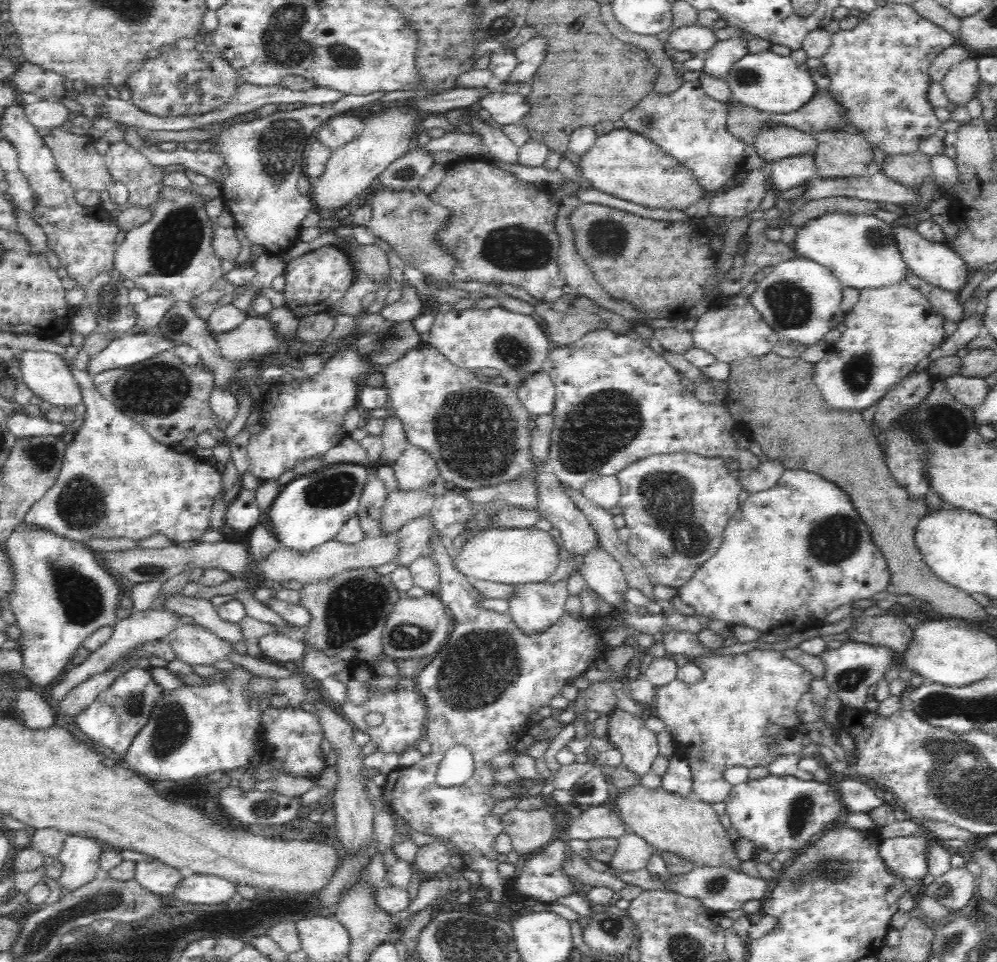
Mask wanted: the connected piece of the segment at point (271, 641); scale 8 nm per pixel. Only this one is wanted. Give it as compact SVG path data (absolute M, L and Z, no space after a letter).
M285 631L261 636L259 647L264 656L270 656L273 660L279 660L282 663L294 662L300 665L307 653L304 643Z

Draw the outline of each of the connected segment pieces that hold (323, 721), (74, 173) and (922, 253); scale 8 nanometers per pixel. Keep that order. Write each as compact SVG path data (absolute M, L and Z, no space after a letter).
M310 683L308 684L307 698L312 702L314 715L319 720L323 738L330 743L332 752L336 755L334 765L338 767L338 782L331 793L332 809L343 854L347 855L350 852L360 850L362 844L366 844L370 834L372 834L376 811L372 799L368 797L366 783L364 783L364 780L371 777L372 772L368 771L364 766L364 757L366 755L363 753L363 747L359 746L354 739L355 728L342 715L334 711L332 707L326 705L318 695L315 686Z
M55 128L43 137L45 144L52 153L54 165L60 171L64 182L70 183L74 192L78 190L92 190L102 192L107 190L114 180L108 170L104 155L100 155L94 147L93 139L88 135L78 135L72 132Z
M893 226L894 234L897 240L898 248L904 262L909 266L910 272L930 284L940 287L941 289L959 294L966 286L968 279L972 277L973 271L970 270L968 264L958 252L952 247L946 247L941 243L933 243L932 241L924 239L922 235L916 230L902 226Z

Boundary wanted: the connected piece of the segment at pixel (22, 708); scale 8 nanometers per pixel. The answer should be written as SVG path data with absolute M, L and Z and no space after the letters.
M22 688L16 696L16 712L24 726L32 730L50 728L55 724L56 711L34 688Z

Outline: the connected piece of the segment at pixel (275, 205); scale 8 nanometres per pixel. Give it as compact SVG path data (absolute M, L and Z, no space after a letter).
M372 92L372 94L366 94L366 96L362 96L362 94L360 96L358 94L345 94L341 95L338 100L330 102L330 104L304 104L303 107L300 106L300 108L290 111L277 111L254 122L234 125L210 141L210 144L216 144L217 152L225 156L225 161L229 168L228 176L221 182L221 198L225 210L231 213L232 218L235 220L235 226L244 230L245 236L250 240L252 246L258 244L261 245L266 253L282 255L298 242L302 220L315 210L310 194L302 195L298 191L298 180L303 175L304 147L311 136L332 116L358 110L375 101L384 93L386 92Z

